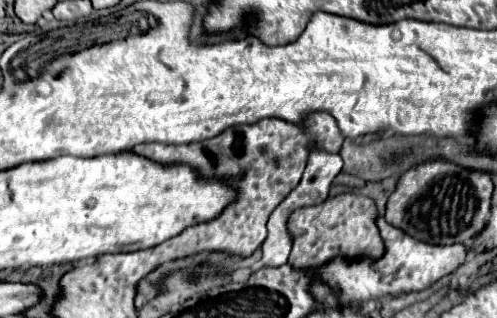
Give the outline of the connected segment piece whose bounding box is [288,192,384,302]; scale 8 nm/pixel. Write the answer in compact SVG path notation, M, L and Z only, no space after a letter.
M336 194L326 200L326 204L318 206L304 206L290 214L288 218L288 230L292 236L292 250L288 258L288 264L296 270L310 270L314 274L314 282L310 282L310 292L318 302L330 302L330 286L326 286L318 276L316 270L324 262L330 262L330 258L346 258L346 260L378 260L384 252L384 242L376 228L376 206L372 200L360 194Z

